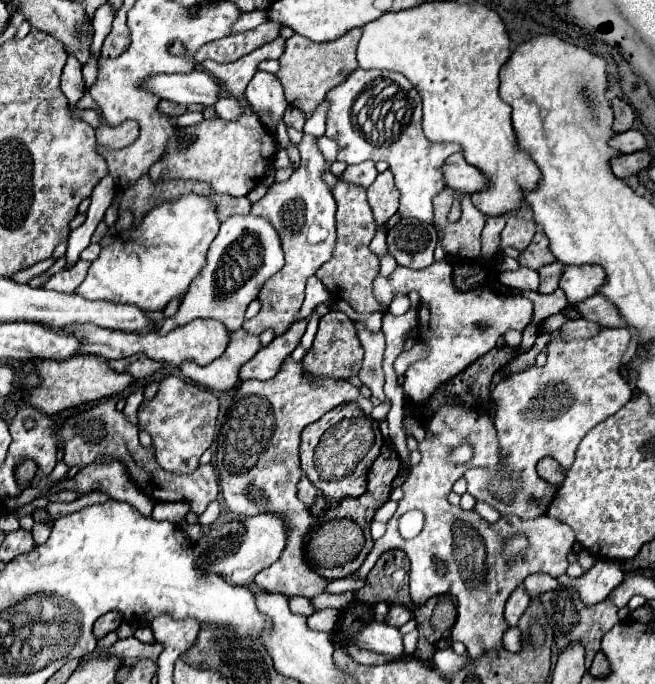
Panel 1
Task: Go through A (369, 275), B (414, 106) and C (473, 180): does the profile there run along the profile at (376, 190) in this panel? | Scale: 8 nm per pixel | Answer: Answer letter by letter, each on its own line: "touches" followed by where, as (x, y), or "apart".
A: touches (370, 208)
B: touches (396, 187)
C: apart

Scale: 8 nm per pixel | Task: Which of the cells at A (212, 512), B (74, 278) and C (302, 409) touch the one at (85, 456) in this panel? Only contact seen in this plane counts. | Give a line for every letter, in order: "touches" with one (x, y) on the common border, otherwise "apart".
A: touches (208, 505)
B: apart
C: touches (219, 480)

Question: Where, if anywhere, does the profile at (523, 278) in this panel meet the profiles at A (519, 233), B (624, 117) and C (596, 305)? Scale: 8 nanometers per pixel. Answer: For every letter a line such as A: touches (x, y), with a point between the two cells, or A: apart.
A: apart
B: apart
C: apart

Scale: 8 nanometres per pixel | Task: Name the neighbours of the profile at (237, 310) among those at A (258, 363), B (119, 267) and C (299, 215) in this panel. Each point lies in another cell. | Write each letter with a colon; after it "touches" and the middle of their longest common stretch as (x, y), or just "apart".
A: apart
B: touches (204, 262)
C: touches (280, 247)

